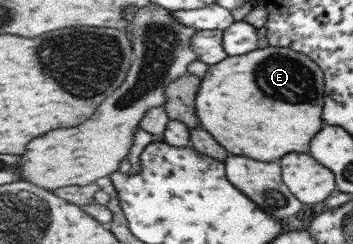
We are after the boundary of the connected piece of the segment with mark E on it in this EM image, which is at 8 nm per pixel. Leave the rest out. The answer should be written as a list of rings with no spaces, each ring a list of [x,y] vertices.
[[[267,46],[249,53],[224,57],[207,67],[194,95],[194,110],[200,126],[233,156],[273,162],[286,153],[305,153],[311,137],[321,129],[323,74],[319,66],[303,53]]]

